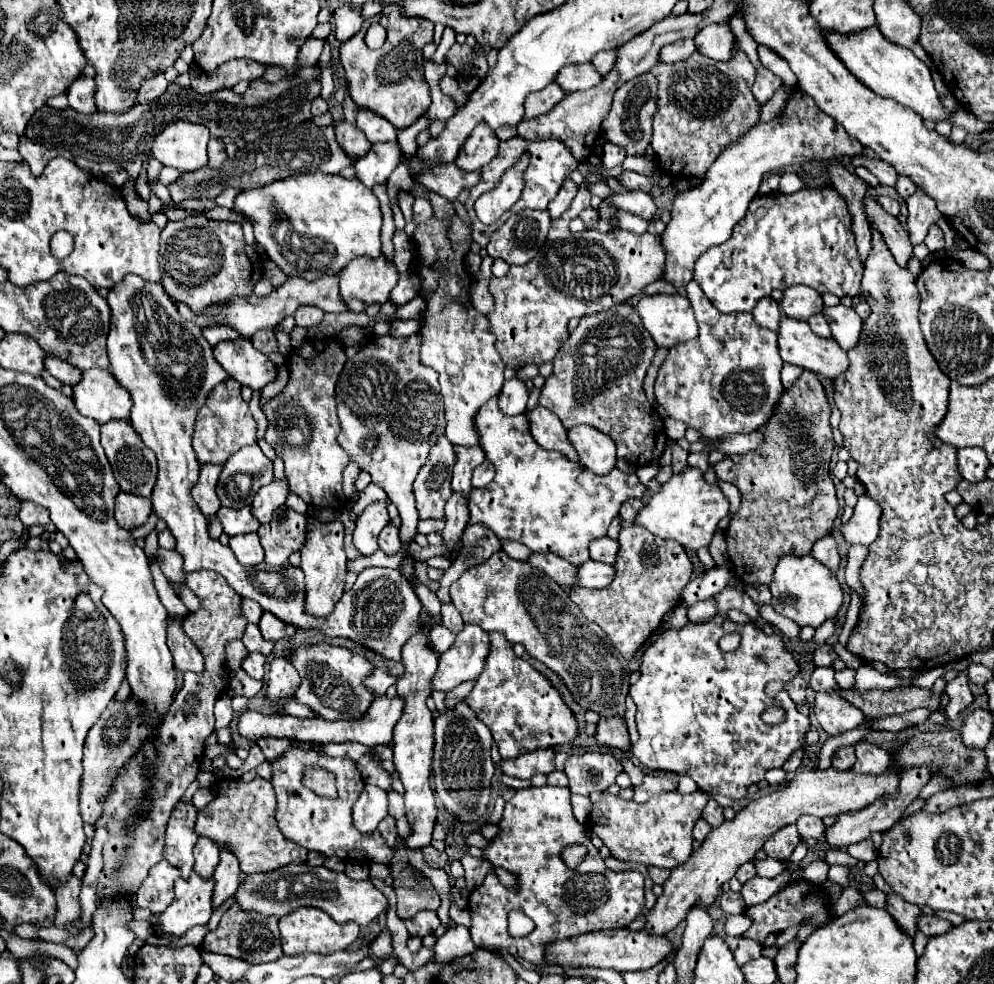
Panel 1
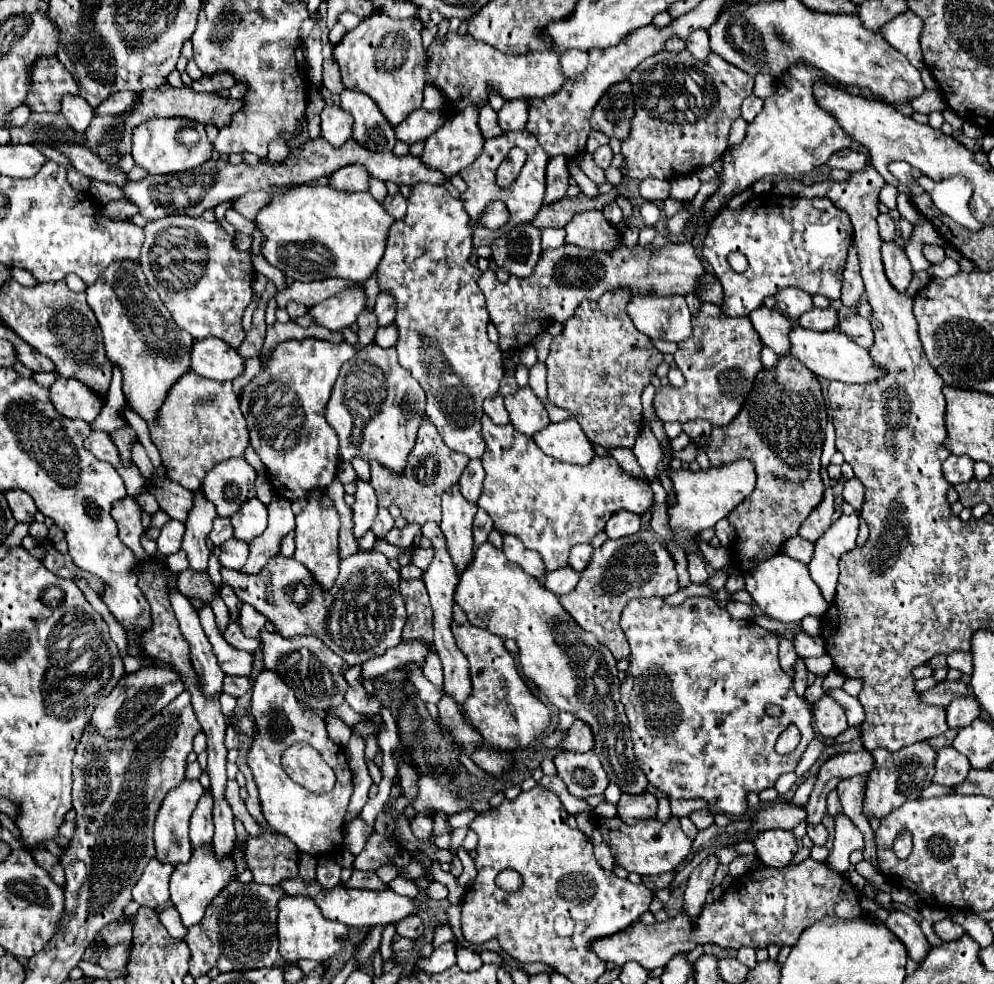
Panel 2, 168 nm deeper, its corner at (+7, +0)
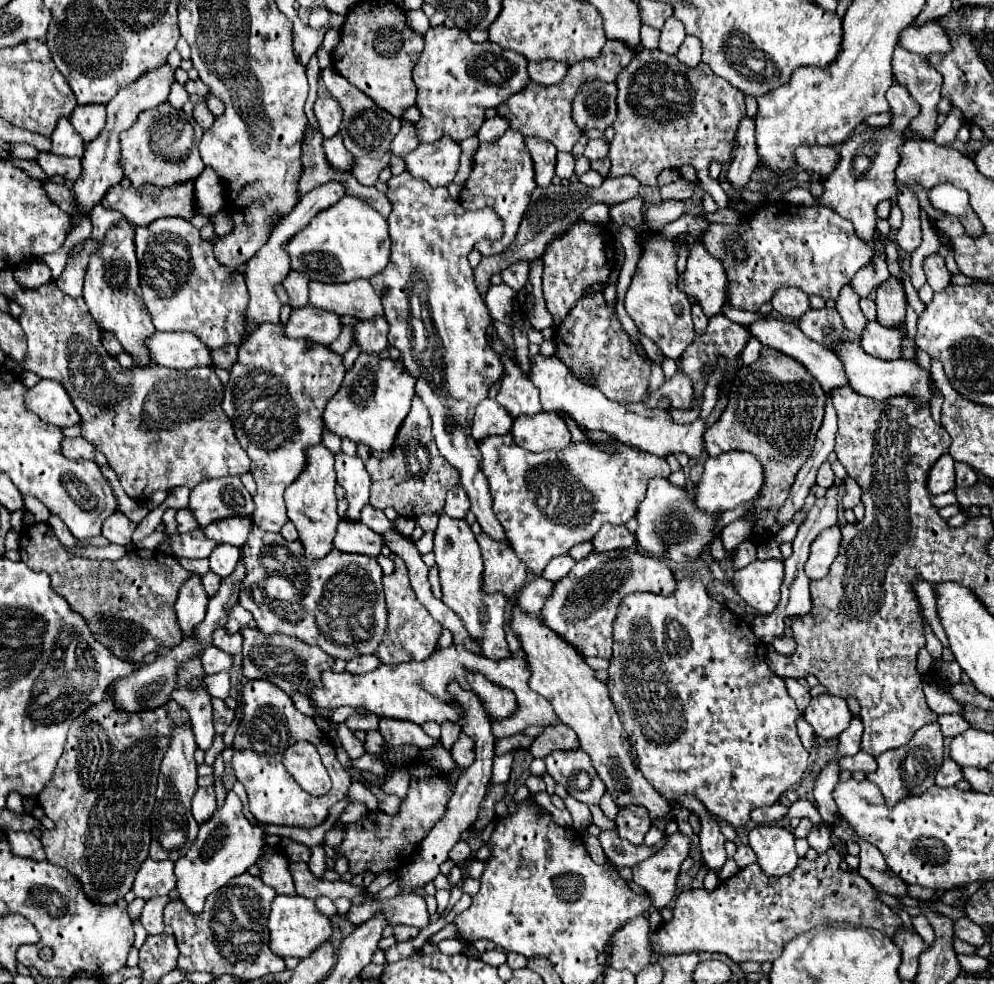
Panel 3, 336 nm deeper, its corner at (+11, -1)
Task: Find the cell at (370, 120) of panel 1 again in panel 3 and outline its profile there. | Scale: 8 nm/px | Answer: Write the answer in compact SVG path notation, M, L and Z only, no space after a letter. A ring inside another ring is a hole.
M333 65L325 67L321 71L321 77L323 77L323 83L327 87L327 91L341 103L343 107L343 123L341 123L341 129L339 129L339 135L343 137L343 145L347 147L347 151L353 155L353 157L361 157L361 155L367 155L367 157L375 157L379 159L381 155L385 155L389 151L389 145L393 141L393 137L397 135L397 131L401 129L401 119L393 117L391 113L387 111L381 111L373 99L369 99L365 93L361 93L357 87L353 87L347 79L343 79L337 69Z

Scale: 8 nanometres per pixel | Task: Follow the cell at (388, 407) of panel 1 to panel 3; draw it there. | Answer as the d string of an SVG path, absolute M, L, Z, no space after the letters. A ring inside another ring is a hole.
M361 353L355 365L339 387L339 391L327 401L323 421L339 437L349 437L355 443L365 443L371 449L389 453L393 449L397 431L411 409L415 395L415 379L405 371L401 359L383 359L379 355Z

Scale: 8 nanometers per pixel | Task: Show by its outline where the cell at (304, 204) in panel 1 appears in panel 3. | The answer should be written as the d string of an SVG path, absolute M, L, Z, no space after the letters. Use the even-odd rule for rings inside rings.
M347 195L333 207L317 213L305 231L297 233L285 249L291 255L291 267L299 273L305 269L305 275L311 281L347 283L355 279L371 279L381 273L389 263L391 239L387 221L361 199Z

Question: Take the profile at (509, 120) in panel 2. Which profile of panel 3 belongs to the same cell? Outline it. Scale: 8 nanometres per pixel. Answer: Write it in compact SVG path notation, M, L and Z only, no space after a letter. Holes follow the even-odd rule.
M493 117L493 119L487 119L483 125L481 125L481 129L479 129L479 133L477 133L477 139L481 141L481 143L489 143L489 141L493 141L493 139L499 139L505 131L509 129L509 123L507 123L507 119L503 119L503 117Z

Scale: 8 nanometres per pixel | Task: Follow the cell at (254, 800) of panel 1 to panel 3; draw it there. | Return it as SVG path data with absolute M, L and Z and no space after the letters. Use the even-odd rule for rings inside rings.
M267 847L265 855L259 859L257 865L261 867L261 879L265 881L265 885L273 887L281 895L295 895L293 877L289 873L289 861L283 851L279 853L277 847Z

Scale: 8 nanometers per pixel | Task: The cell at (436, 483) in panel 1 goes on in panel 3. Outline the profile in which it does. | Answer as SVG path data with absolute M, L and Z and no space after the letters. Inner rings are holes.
M413 397L413 405L405 423L401 423L401 431L397 431L397 443L393 443L393 455L381 455L381 451L373 451L369 447L357 447L357 455L365 461L367 473L371 477L371 505L375 509L393 507L403 517L419 517L427 513L439 513L445 505L445 495L449 487L453 487L459 479L457 469L441 459L437 451L431 419L425 403Z

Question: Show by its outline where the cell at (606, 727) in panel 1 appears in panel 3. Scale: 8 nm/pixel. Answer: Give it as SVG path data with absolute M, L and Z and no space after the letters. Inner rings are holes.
M559 723L557 727L545 727L545 731L541 731L531 747L529 747L529 753L533 757L547 757L549 753L553 751L559 751L559 749L577 749L579 747L579 741L577 741L577 735L563 723Z

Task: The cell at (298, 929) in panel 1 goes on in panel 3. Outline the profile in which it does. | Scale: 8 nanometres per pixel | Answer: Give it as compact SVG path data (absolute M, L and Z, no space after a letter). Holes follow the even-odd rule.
M277 895L271 903L267 927L271 933L269 947L273 949L273 953L277 953L279 957L297 957L297 959L309 957L321 943L329 941L329 937L333 933L331 921L317 911L317 907L311 899L305 899L301 895L293 895L293 897Z

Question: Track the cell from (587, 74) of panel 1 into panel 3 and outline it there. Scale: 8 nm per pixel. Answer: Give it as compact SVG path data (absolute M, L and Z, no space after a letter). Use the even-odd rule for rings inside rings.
M429 27L423 37L425 49L413 69L417 85L415 105L421 111L421 119L415 123L419 143L435 143L445 135L461 143L479 131L485 109L501 105L529 83L527 59L515 51L489 41L473 43L467 31L459 27Z

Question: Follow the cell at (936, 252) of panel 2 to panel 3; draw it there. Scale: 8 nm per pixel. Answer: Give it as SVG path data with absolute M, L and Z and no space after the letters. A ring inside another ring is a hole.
M929 255L925 261L923 261L923 271L927 275L927 283L931 285L931 289L935 293L939 291L945 291L951 283L951 273L947 271L945 267L945 261L941 255Z

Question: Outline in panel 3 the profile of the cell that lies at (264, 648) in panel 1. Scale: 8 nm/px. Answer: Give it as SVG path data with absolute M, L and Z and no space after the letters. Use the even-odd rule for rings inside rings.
M219 627L217 631L213 631L213 645L229 655L237 655L241 653L243 637L239 633L227 633L223 631L223 627Z

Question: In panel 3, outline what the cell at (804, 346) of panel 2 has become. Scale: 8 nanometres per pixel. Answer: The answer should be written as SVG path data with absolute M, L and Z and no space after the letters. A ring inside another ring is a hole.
M841 341L841 343L833 345L833 349L841 355L841 361L845 363L845 373L847 373L849 385L859 395L865 395L865 397L877 399L877 401L905 395L905 397L911 397L917 405L929 405L931 403L933 391L931 391L929 375L915 361L909 361L909 359L897 359L897 361L875 359L875 357L867 355L865 351L861 351L859 343L855 343L855 341Z

